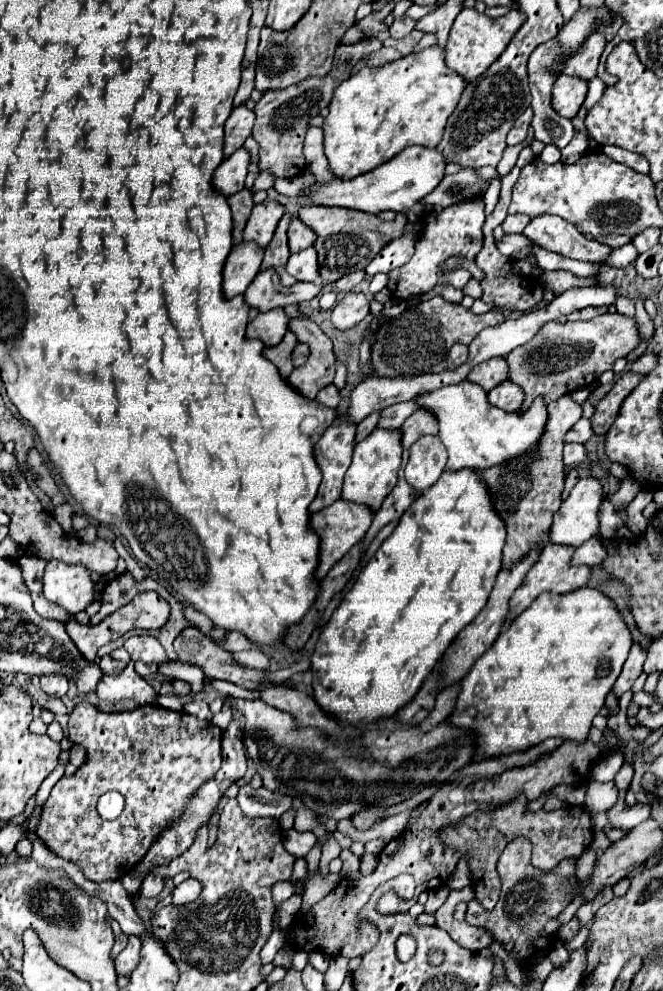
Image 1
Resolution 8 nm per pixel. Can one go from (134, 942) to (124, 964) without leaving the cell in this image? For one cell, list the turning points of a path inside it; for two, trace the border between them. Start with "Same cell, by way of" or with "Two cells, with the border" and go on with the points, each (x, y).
Same cell, by way of (131, 954)

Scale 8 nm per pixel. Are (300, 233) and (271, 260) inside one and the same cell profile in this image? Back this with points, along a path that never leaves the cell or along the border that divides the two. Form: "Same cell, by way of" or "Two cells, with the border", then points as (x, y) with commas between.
Two cells, with the border (292, 218), (291, 224), (289, 225), (287, 231), (288, 246), (292, 254)

